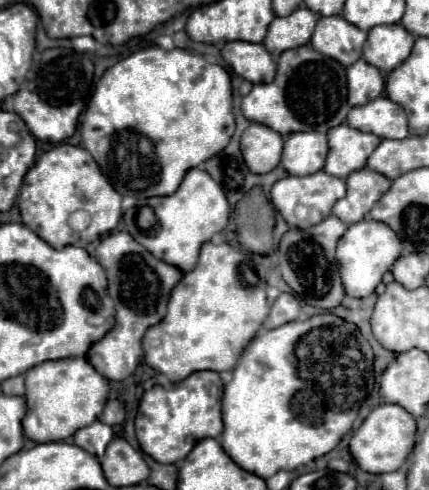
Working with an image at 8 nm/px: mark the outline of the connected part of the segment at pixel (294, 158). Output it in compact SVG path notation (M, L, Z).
M291 133L283 145L281 165L289 175L311 175L323 169L328 153L325 133Z

